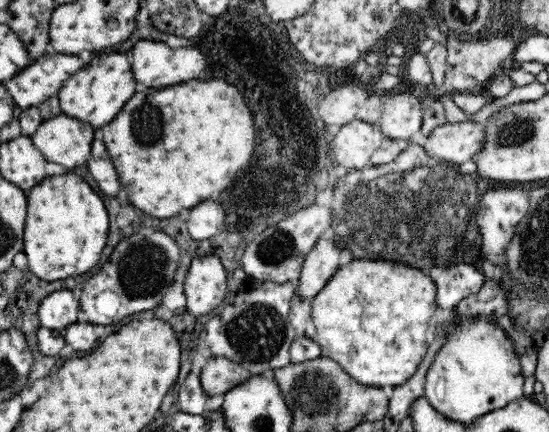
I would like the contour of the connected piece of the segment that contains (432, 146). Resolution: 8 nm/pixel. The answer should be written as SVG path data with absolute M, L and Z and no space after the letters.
M472 119L436 127L428 136L425 149L432 158L458 166L480 154L486 143L486 127Z

